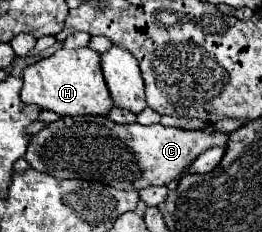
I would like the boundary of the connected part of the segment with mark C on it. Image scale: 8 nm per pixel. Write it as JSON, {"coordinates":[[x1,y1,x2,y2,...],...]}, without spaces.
{"coordinates":[[85,115,85,117,61,117,49,125,45,125,39,133,31,135,25,159,31,169,47,173,55,179,95,179,99,183,111,185,115,189,145,189,153,185,167,185,173,179,177,179,191,163,193,159,205,151,207,147,225,147,229,135,227,133,203,133,203,131,183,131,175,127,163,127,163,125,117,125,109,117,101,115]]}

